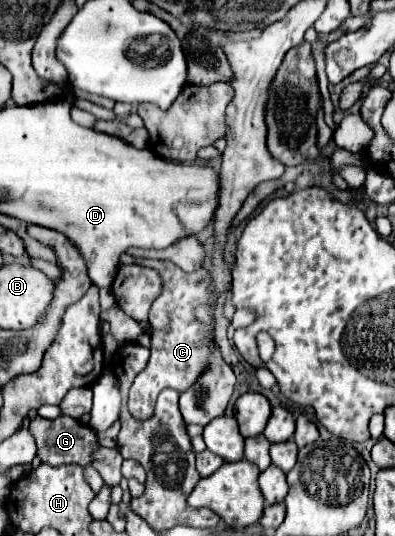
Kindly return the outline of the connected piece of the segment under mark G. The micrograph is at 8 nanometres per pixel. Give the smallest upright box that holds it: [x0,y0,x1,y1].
[28,416,98,466]

